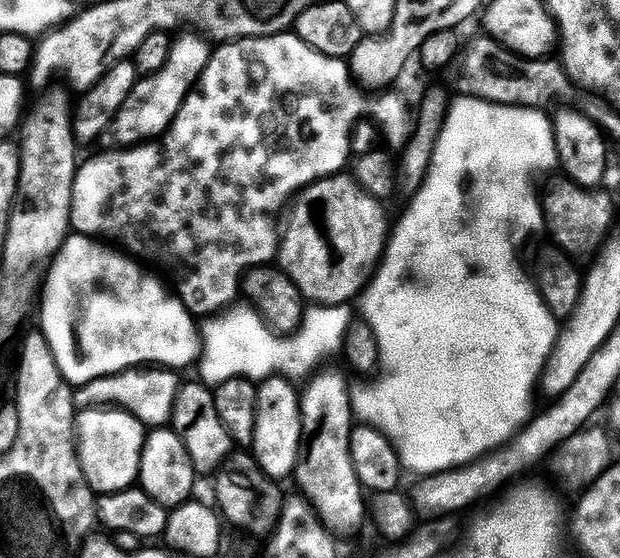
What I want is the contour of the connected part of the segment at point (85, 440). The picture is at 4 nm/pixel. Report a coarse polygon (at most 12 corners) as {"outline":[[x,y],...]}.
{"outline":[[79,411],[78,457],[95,493],[135,487],[147,425]]}

